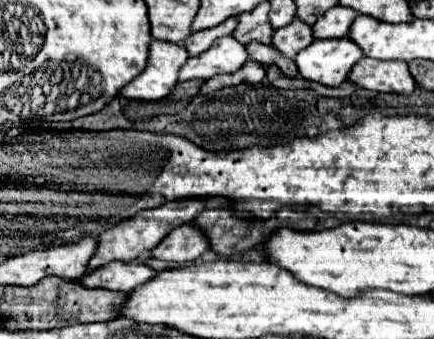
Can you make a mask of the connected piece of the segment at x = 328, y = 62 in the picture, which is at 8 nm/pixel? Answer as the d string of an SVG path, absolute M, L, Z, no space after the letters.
M323 39L313 41L307 49L299 51L293 59L299 75L307 81L315 81L327 87L337 87L347 81L351 67L363 57L363 51L351 43L351 39Z

